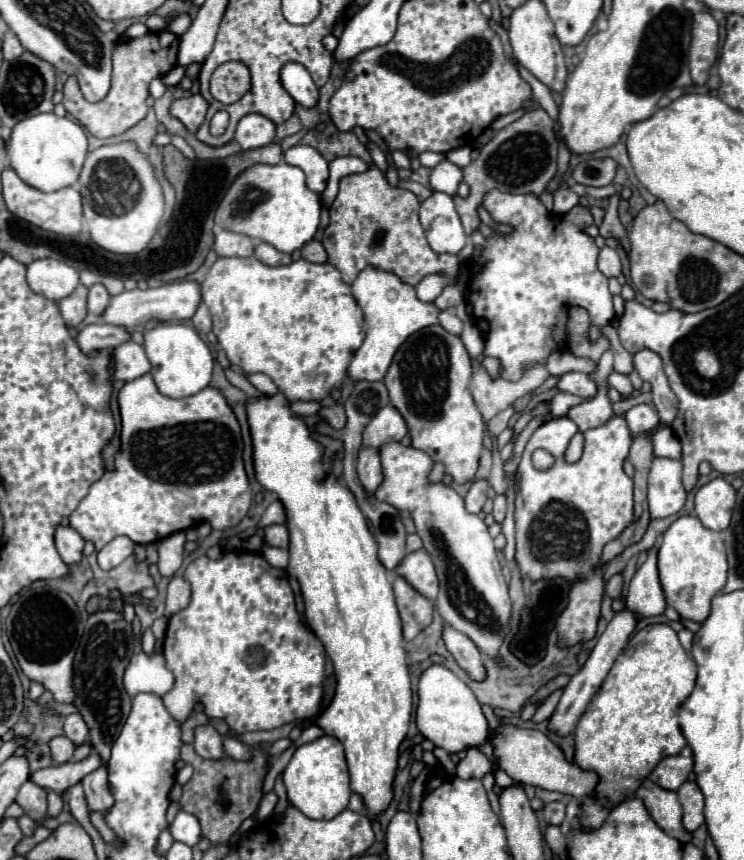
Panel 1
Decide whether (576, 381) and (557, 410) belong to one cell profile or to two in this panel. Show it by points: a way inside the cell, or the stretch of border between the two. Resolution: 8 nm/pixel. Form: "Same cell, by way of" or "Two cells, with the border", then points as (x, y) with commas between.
Two cells, with the border (559, 391), (567, 392), (573, 394), (574, 396), (579, 396), (580, 398), (585, 399)

